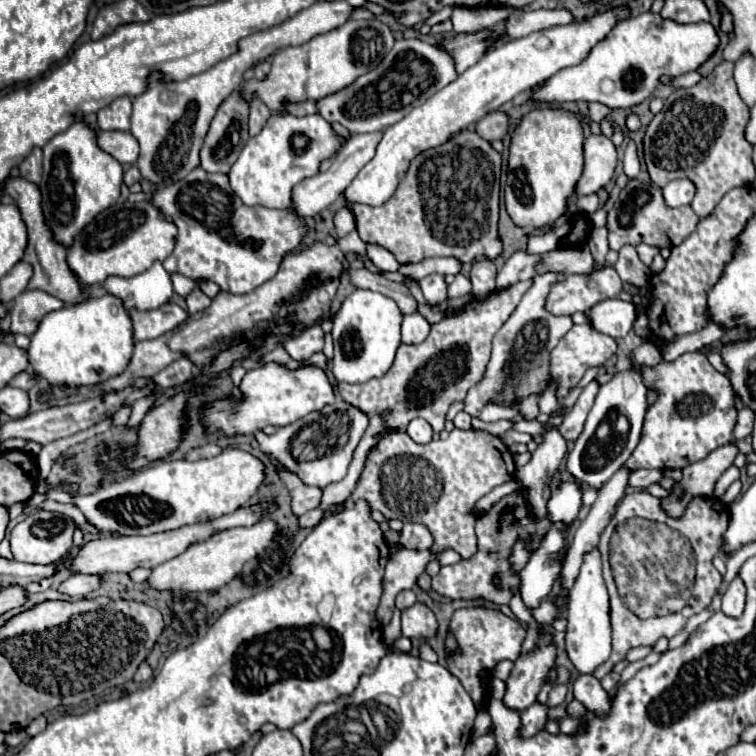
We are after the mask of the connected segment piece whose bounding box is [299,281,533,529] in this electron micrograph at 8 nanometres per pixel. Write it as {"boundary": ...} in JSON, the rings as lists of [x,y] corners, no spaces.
{"boundary":[[[525,281],[509,287],[509,309],[497,309],[497,291],[489,293],[485,299],[473,297],[465,307],[445,315],[439,323],[433,323],[431,333],[423,343],[401,345],[397,349],[395,363],[383,377],[371,379],[361,385],[349,385],[349,383],[337,385],[337,391],[345,403],[357,407],[359,411],[365,411],[365,415],[369,417],[369,427],[353,453],[345,479],[331,483],[329,487],[323,489],[321,507],[315,507],[313,511],[307,511],[305,515],[299,517],[301,529],[313,529],[323,519],[325,513],[329,513],[335,505],[343,503],[353,493],[353,487],[357,487],[359,483],[369,451],[373,451],[373,447],[379,443],[385,431],[403,433],[407,431],[409,421],[415,417],[427,419],[435,433],[443,431],[449,405],[455,401],[463,401],[467,391],[481,381],[485,373],[485,365],[489,361],[493,335],[507,321],[507,317],[517,309],[517,303],[521,301],[523,293],[531,285],[533,285],[531,281]]]}

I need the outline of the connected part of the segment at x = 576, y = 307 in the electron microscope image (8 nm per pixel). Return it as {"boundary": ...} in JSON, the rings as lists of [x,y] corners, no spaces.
{"boundary":[[[605,267],[601,271],[595,271],[593,275],[569,275],[567,279],[563,279],[561,283],[553,283],[549,295],[547,295],[547,311],[553,315],[573,315],[575,311],[589,311],[593,305],[597,305],[599,301],[611,299],[611,297],[619,297],[623,289],[623,283],[617,275],[617,271],[613,267]]]}

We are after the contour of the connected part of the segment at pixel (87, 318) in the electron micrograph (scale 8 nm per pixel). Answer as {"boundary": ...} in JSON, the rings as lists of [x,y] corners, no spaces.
{"boundary":[[[105,293],[103,297],[89,297],[75,305],[65,305],[59,311],[47,313],[37,331],[31,335],[27,353],[35,375],[45,379],[51,387],[93,387],[95,383],[125,371],[133,353],[133,325],[121,299],[115,295]]]}

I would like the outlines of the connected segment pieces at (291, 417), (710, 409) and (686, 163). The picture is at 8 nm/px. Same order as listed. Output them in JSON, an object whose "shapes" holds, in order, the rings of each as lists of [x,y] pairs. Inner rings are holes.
{"shapes":[[[[267,363],[261,369],[247,371],[239,389],[247,397],[245,401],[225,399],[225,401],[217,401],[205,407],[203,413],[205,413],[207,431],[223,431],[227,435],[231,433],[251,435],[253,431],[263,429],[267,425],[285,427],[305,417],[311,411],[321,411],[321,407],[335,403],[335,395],[333,395],[333,387],[329,379],[323,373],[307,375],[307,367],[297,369],[297,371],[287,371],[277,363]]],[[[683,353],[673,363],[659,363],[643,369],[643,383],[659,389],[659,399],[645,415],[643,437],[625,463],[629,469],[683,469],[707,457],[713,449],[733,441],[733,427],[737,421],[735,391],[729,379],[715,371],[703,353]],[[699,379],[709,379],[701,391]]],[[[723,61],[709,77],[691,89],[677,89],[667,99],[663,109],[653,117],[645,131],[645,163],[651,175],[651,181],[657,187],[665,187],[669,181],[679,177],[689,177],[695,181],[695,207],[699,217],[711,215],[721,197],[733,187],[747,187],[755,179],[755,167],[751,161],[751,145],[743,139],[743,129],[749,119],[749,107],[739,97],[733,81],[733,63]]]]}

